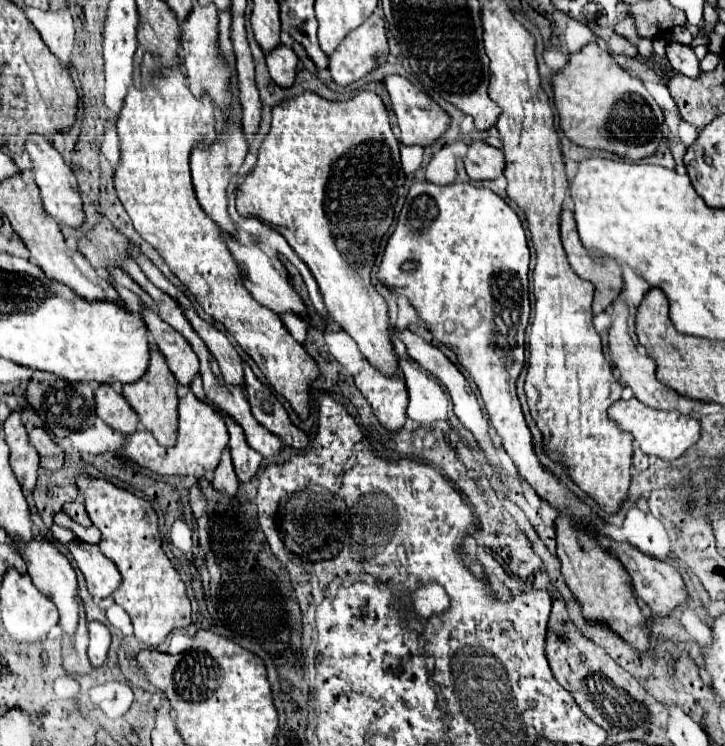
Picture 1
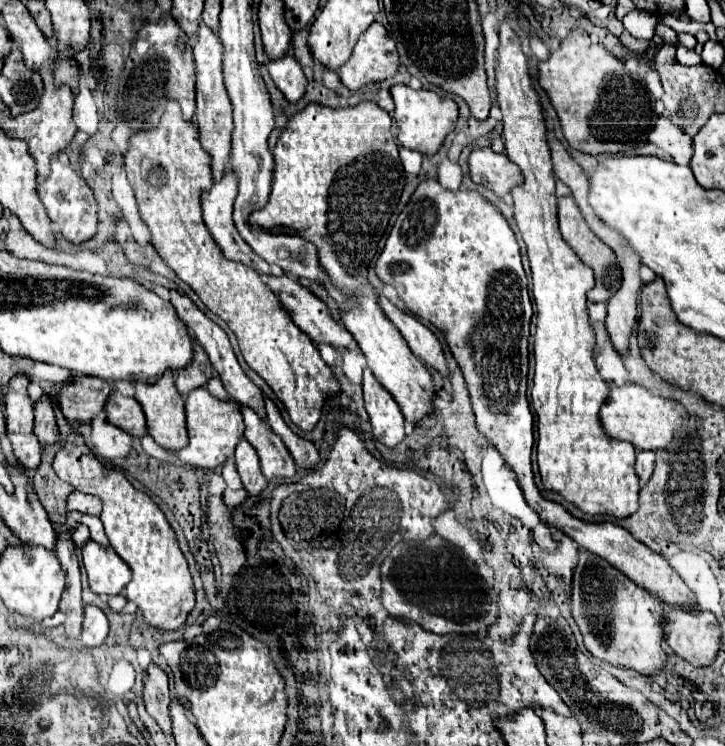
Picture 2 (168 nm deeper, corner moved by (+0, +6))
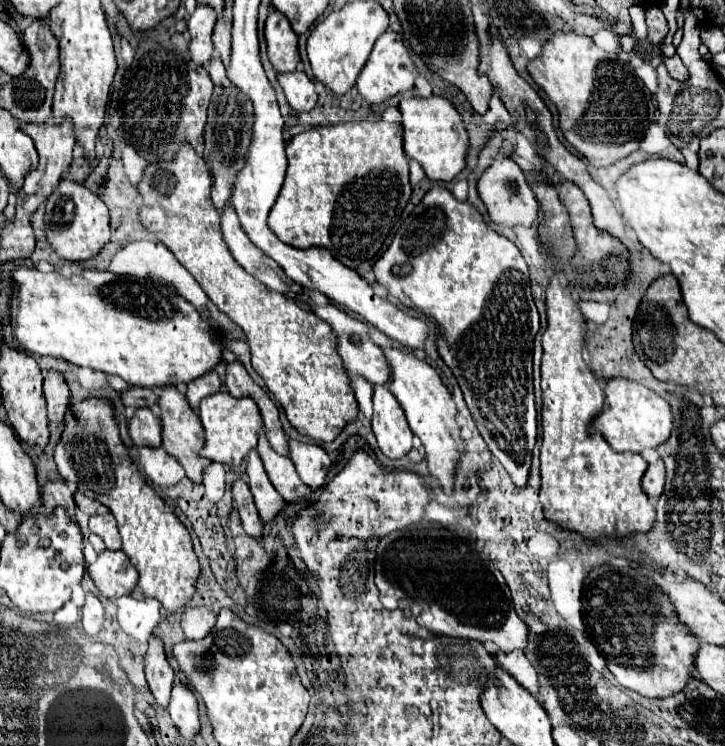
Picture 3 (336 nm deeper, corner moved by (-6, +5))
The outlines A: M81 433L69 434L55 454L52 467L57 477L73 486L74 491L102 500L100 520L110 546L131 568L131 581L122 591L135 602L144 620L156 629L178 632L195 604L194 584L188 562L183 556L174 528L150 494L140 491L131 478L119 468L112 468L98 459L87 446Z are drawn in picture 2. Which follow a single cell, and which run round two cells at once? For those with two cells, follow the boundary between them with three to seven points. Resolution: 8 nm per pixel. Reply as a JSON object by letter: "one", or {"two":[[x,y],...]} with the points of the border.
{"A":"one"}

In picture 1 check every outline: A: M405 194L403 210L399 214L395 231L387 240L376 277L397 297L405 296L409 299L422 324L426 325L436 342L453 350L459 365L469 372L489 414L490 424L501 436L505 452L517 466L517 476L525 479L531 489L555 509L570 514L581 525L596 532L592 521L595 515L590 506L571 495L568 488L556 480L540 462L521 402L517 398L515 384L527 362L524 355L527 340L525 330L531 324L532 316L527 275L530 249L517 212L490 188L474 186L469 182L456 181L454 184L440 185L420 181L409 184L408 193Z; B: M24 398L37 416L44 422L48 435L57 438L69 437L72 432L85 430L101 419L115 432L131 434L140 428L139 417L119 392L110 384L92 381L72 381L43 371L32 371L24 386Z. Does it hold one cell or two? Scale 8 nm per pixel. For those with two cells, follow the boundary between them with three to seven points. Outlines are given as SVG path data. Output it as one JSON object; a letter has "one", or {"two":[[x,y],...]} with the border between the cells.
{"A":"one","B":{"two":[[97,384],[93,392],[93,398],[94,409],[98,418]]}}

